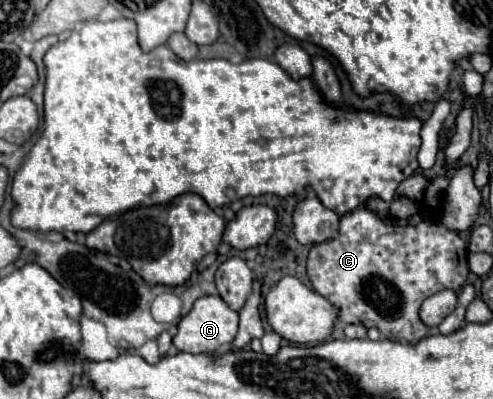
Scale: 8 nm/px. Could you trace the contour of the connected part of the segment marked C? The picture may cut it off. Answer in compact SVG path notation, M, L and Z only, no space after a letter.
M355 209L359 213L347 213L339 219L339 233L325 243L311 247L307 255L307 275L313 289L329 299L339 309L341 323L359 323L365 327L377 327L387 339L405 339L407 343L417 343L431 333L431 329L421 321L419 307L421 303L441 291L441 289L459 289L467 281L467 243L459 233L449 231L443 223L421 223L417 227L405 227L391 231L385 221L367 209Z

